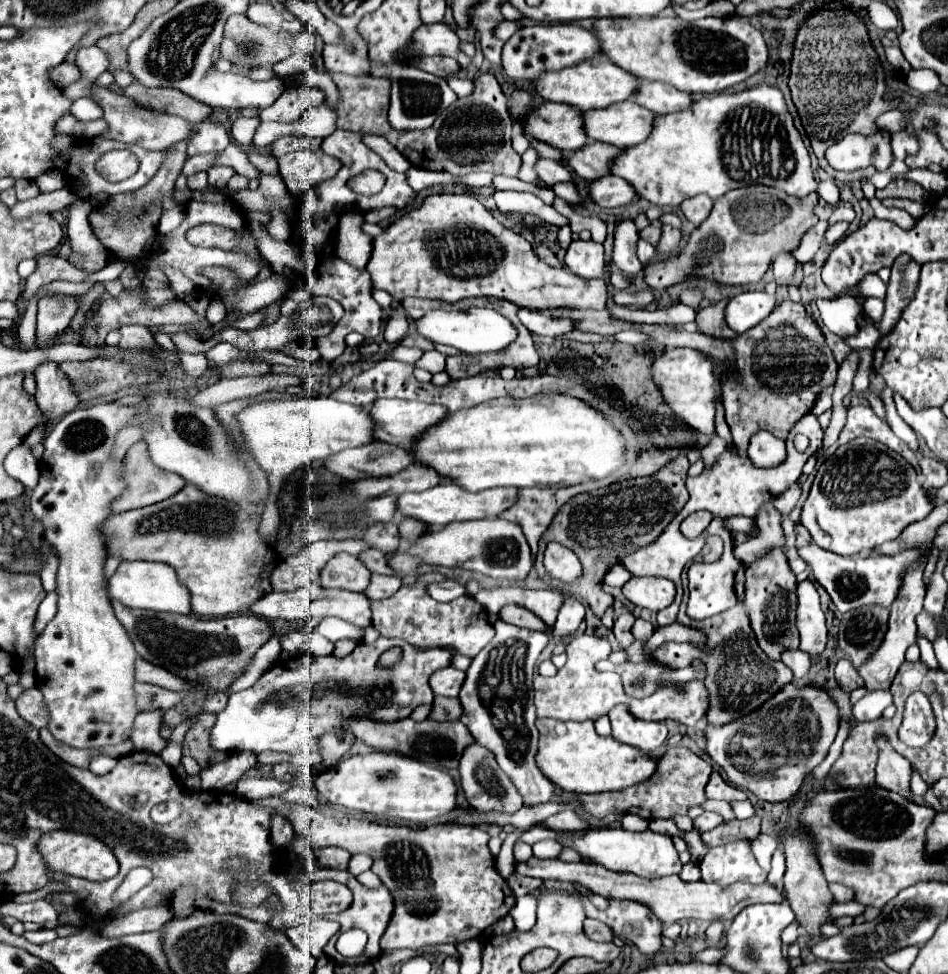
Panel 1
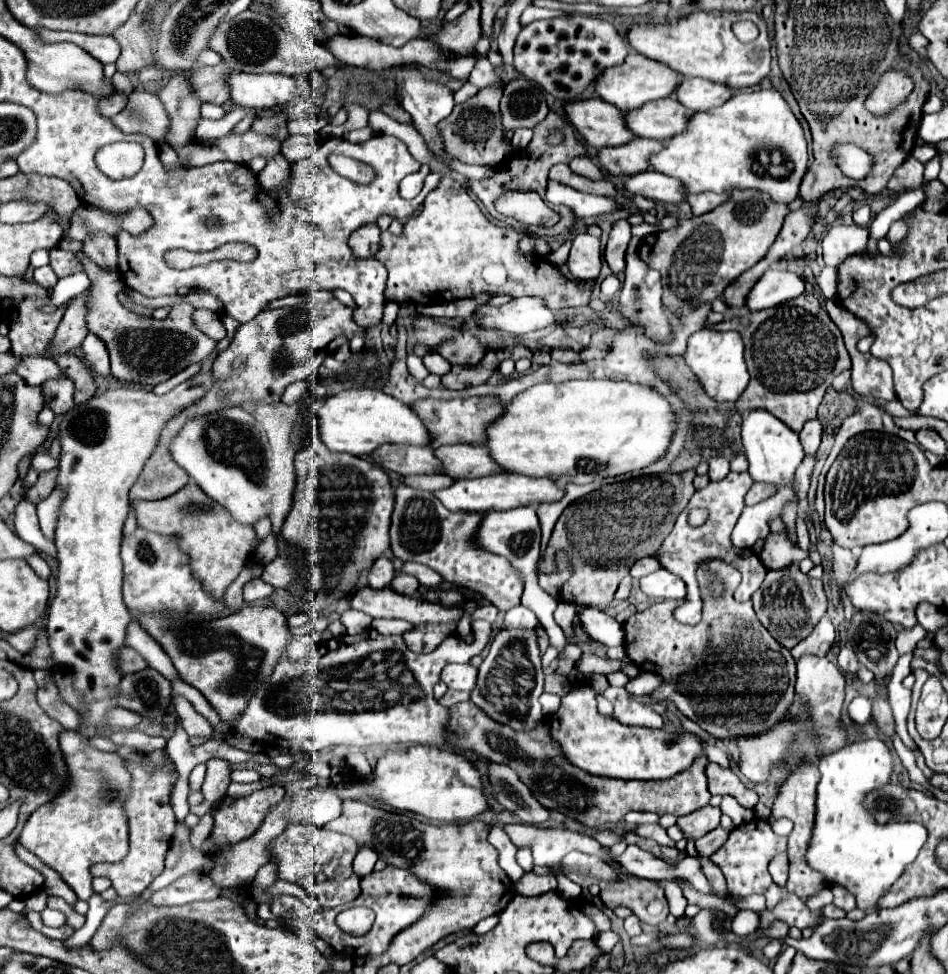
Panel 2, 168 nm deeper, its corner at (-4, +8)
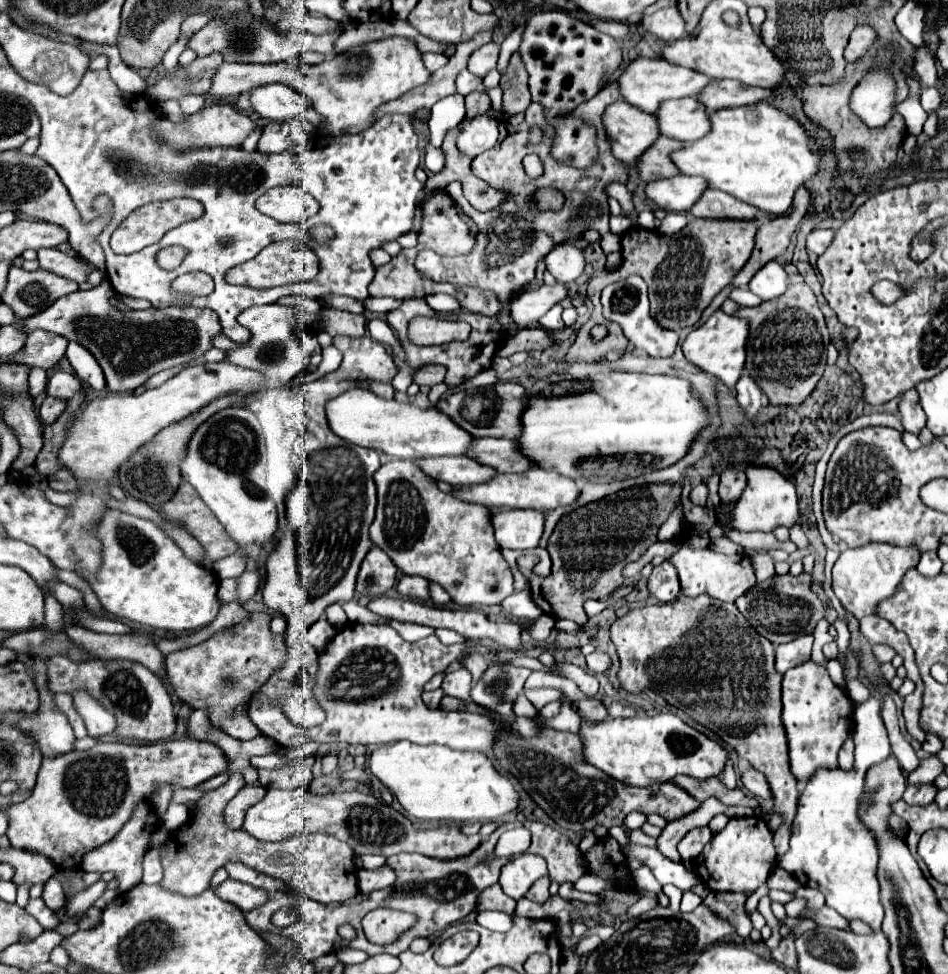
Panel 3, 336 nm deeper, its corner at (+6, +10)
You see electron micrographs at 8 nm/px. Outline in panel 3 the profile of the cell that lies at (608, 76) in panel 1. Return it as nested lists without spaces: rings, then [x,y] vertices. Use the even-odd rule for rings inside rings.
[[[637,58],[627,64],[623,74],[619,76],[619,88],[625,102],[641,108],[643,112],[657,112],[663,100],[671,98],[683,98],[683,96],[697,96],[701,90],[711,82],[709,76],[695,72],[691,68],[683,68],[677,64],[671,64],[667,60],[651,60],[651,58]]]

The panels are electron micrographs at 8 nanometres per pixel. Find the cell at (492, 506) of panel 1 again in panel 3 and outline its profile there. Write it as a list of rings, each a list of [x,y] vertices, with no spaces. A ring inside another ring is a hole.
[[[531,468],[521,474],[499,474],[489,484],[477,484],[473,488],[457,488],[457,498],[469,500],[473,504],[483,506],[499,506],[499,508],[533,508],[539,512],[547,512],[559,506],[573,504],[579,498],[579,488],[573,478],[561,476],[557,472],[547,472],[541,468]]]

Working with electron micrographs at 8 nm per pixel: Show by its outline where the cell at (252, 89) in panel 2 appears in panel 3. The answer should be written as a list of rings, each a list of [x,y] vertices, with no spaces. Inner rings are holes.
[[[267,84],[251,90],[251,106],[259,116],[267,120],[285,122],[291,118],[305,120],[305,110],[309,108],[309,102],[289,86]]]

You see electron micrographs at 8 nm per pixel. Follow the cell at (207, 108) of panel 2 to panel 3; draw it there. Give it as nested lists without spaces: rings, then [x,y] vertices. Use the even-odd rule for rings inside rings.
[[[197,94],[181,96],[179,106],[181,106],[181,110],[183,110],[185,114],[195,114],[195,112],[199,112],[199,110],[205,106],[205,96],[197,96]]]

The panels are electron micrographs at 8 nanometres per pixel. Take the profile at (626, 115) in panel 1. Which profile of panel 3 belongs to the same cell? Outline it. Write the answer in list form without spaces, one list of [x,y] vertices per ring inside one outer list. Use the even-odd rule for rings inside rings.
[[[679,98],[667,100],[657,112],[661,134],[681,140],[695,142],[711,130],[711,112],[697,98]]]

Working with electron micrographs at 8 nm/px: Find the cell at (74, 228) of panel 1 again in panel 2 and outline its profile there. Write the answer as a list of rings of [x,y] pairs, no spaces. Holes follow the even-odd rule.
[[[83,250],[77,252],[77,258],[91,280],[91,314],[87,314],[87,328],[89,332],[105,340],[111,356],[111,374],[115,378],[155,386],[185,370],[189,364],[201,362],[211,354],[217,342],[195,328],[195,324],[191,322],[191,304],[187,304],[187,324],[183,318],[155,320],[137,316],[123,308],[117,300],[117,295],[125,286],[120,274],[103,274],[103,270],[99,270],[99,266],[91,258],[87,258]]]

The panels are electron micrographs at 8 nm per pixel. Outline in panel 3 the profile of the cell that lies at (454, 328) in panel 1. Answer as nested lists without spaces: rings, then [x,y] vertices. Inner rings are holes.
[[[543,284],[541,288],[527,290],[517,300],[513,300],[513,304],[509,306],[509,312],[515,320],[515,324],[525,328],[525,326],[531,326],[533,322],[537,324],[537,320],[551,306],[563,302],[565,298],[569,298],[569,290],[565,284],[553,284],[553,286]]]

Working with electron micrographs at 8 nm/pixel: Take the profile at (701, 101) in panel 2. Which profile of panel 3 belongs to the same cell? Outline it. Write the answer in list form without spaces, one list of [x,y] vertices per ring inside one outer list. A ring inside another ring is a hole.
[[[713,80],[701,96],[697,96],[705,106],[711,108],[711,112],[721,108],[737,108],[737,106],[749,106],[759,104],[767,100],[773,94],[773,90],[767,88],[751,88],[741,84],[739,80]]]

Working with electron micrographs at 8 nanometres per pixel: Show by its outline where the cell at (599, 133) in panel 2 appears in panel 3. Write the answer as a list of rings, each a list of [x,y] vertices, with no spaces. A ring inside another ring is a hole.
[[[623,100],[605,110],[603,124],[611,140],[613,154],[629,166],[635,166],[643,152],[659,138],[657,116],[647,114]]]

